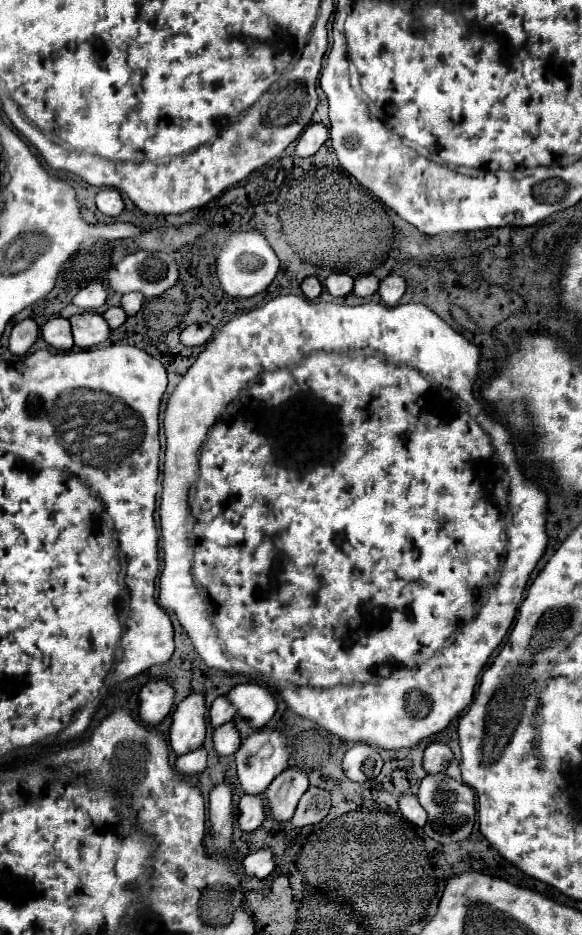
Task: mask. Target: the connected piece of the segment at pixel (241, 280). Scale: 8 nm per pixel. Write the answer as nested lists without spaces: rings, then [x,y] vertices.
[[[256,230],[232,234],[216,256],[216,276],[218,276],[222,290],[226,294],[238,296],[238,298],[250,298],[250,296],[266,290],[268,284],[274,280],[278,268],[280,268],[278,256],[270,248],[270,244],[262,236],[262,232],[256,232]]]

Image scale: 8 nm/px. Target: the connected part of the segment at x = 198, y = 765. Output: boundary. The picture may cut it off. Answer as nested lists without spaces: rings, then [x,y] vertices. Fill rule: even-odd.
[[[200,748],[200,750],[194,750],[186,756],[180,756],[176,760],[176,768],[178,768],[178,772],[188,774],[188,776],[204,772],[206,770],[206,750]]]

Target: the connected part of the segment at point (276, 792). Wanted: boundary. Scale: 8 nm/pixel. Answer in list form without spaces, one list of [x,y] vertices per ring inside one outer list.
[[[296,768],[280,772],[266,790],[268,810],[276,824],[284,824],[292,818],[300,796],[308,790],[308,778]]]

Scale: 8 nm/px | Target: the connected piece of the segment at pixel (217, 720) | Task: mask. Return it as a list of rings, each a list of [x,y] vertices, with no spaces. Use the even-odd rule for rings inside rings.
[[[220,696],[220,698],[214,700],[214,704],[212,704],[212,708],[210,708],[210,724],[212,724],[214,728],[230,722],[234,716],[236,716],[236,708],[228,702],[226,696]]]

